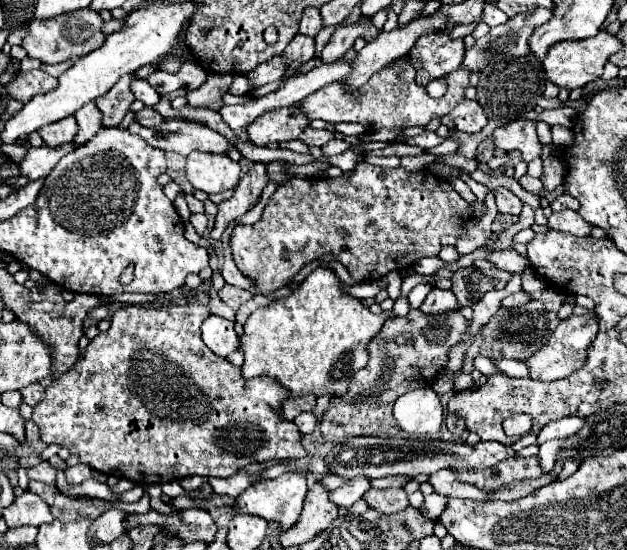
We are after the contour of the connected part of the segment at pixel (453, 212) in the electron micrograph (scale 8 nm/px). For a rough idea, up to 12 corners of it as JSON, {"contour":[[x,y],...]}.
{"contour":[[428,170],[294,178],[236,224],[252,296],[334,254],[378,280],[466,236]]}

